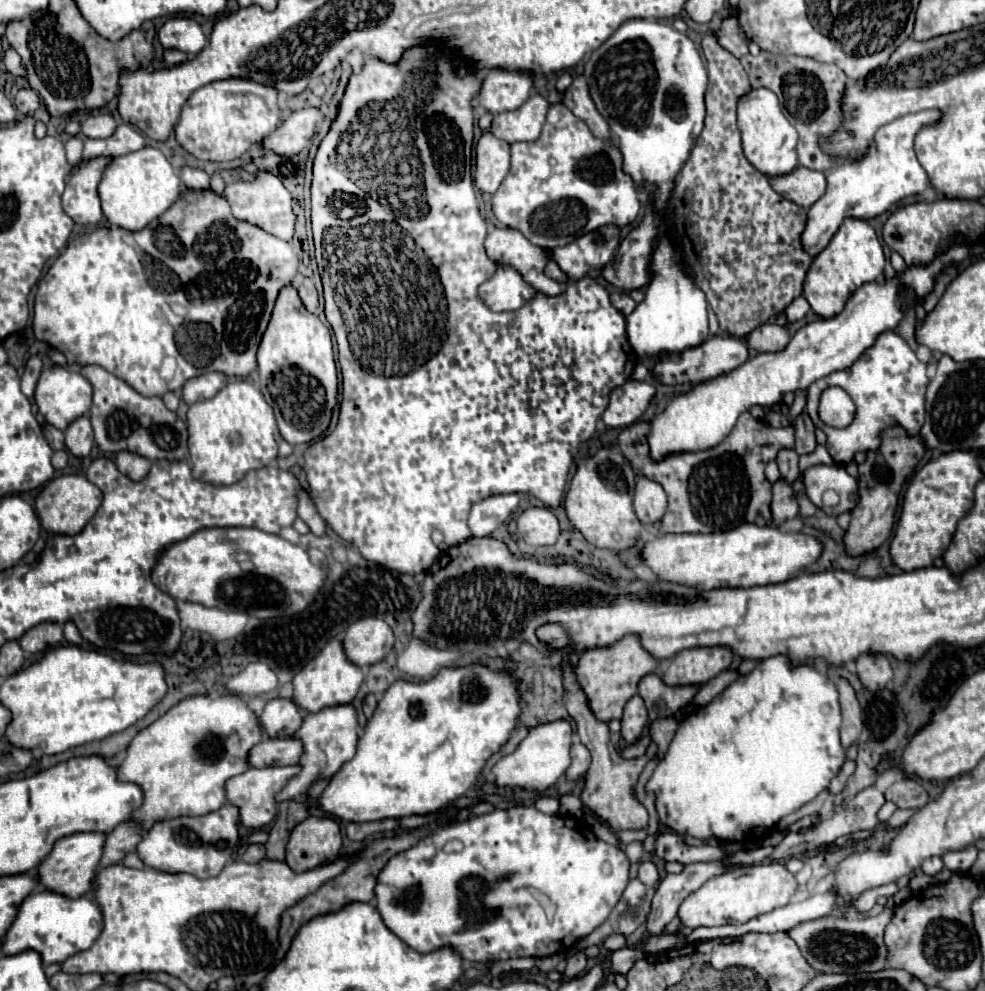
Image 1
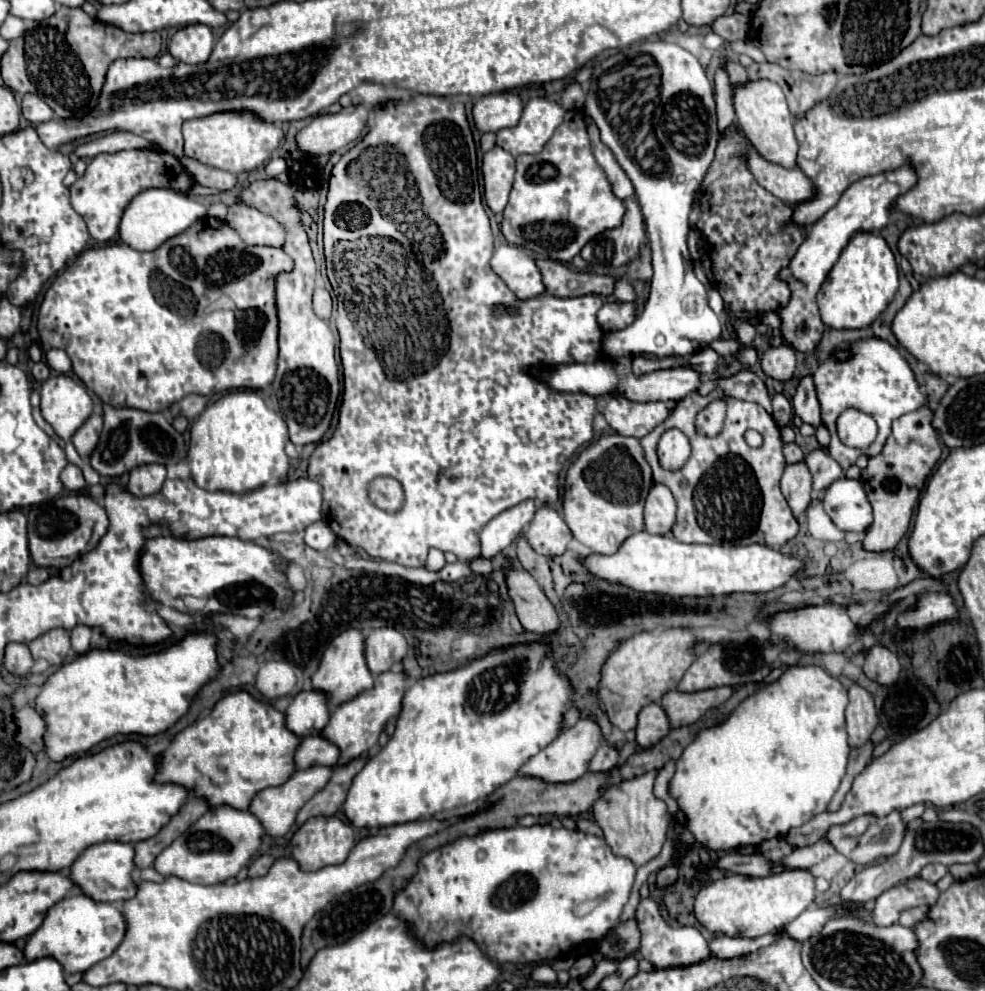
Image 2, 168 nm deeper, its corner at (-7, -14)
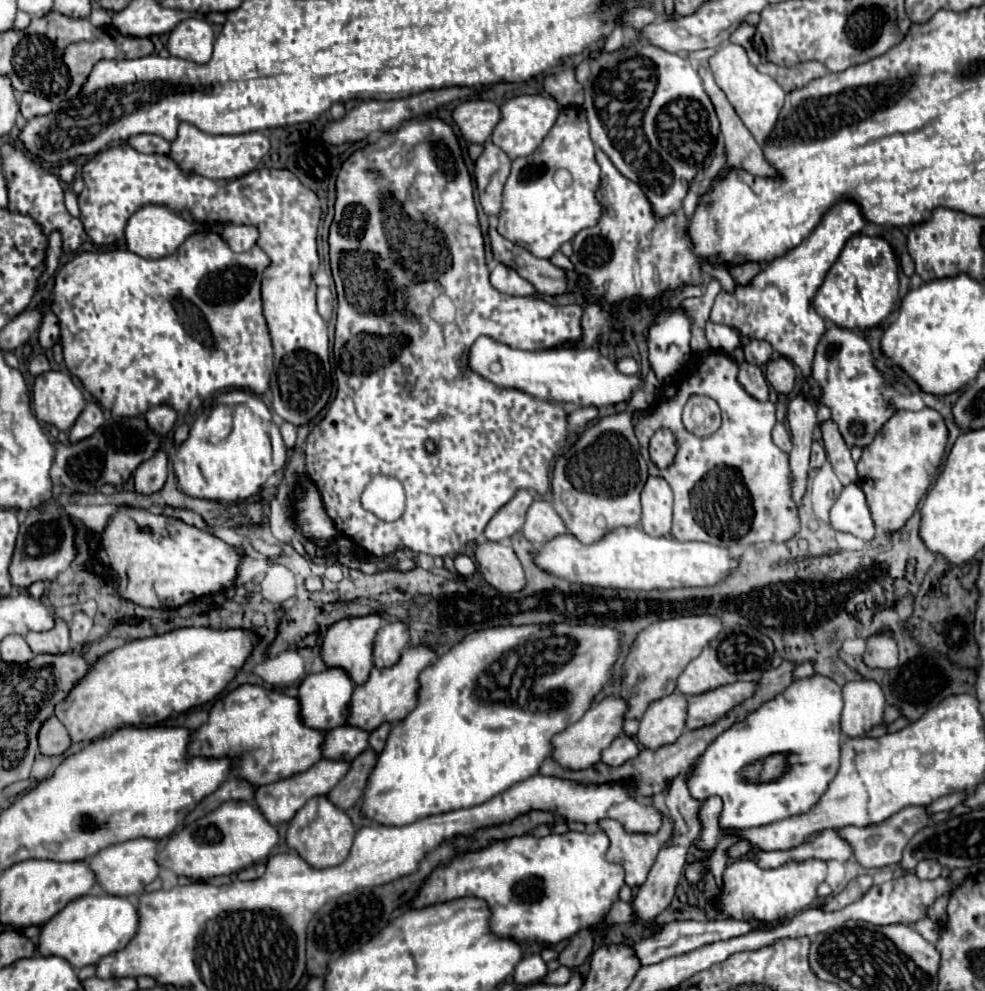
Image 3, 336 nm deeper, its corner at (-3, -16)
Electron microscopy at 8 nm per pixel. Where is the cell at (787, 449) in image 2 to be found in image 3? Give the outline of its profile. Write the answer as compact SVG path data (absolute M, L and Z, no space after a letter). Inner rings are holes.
M777 422L775 428L773 428L773 442L783 450L783 452L789 452L793 446L791 446L791 434L787 432L787 426L783 422Z

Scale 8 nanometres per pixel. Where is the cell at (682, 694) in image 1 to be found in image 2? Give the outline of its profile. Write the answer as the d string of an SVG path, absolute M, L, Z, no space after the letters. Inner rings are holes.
M733 686L709 688L709 690L701 690L701 692L693 692L693 694L673 690L673 692L665 694L665 698L661 700L661 706L669 714L671 726L681 728L681 726L695 724L707 710L717 708L723 702L727 702L733 692L735 692Z

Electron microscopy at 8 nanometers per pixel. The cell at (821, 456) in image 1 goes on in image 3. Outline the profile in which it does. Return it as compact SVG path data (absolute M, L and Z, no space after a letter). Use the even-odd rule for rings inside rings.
M813 442L811 446L811 468L821 468L827 460L827 454L825 454L825 448L819 444L819 442Z

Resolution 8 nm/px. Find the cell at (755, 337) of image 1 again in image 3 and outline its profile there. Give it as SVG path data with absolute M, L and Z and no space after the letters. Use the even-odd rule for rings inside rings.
M779 356L779 358L767 362L765 378L779 394L789 394L795 388L797 372L795 372L795 366L787 358Z

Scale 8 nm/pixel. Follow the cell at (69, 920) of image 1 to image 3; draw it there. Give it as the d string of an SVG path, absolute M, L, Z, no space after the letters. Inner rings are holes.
M81 896L67 904L53 920L41 926L37 952L41 956L61 956L73 964L73 968L83 968L97 964L103 956L123 950L127 942L137 932L137 908L121 896Z

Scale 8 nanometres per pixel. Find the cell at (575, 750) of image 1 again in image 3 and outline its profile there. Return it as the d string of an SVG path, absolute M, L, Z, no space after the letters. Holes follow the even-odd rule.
M619 736L613 740L605 752L601 752L601 762L609 766L621 766L623 762L635 758L639 754L639 746L629 738L629 736Z

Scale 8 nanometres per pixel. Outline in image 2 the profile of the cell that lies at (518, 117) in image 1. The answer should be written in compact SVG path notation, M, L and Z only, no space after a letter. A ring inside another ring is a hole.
M531 98L523 108L519 124L497 132L497 146L509 150L513 156L537 154L553 136L555 128L563 122L563 114L565 110L557 102Z

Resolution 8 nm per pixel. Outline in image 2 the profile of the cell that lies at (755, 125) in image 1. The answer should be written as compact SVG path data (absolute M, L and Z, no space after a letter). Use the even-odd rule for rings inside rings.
M761 78L761 80L749 80L745 84L733 86L733 108L737 114L737 124L745 130L745 134L749 134L749 140L753 142L753 146L757 146L761 156L785 168L797 166L795 160L797 160L799 146L793 134L791 112L787 108L787 100L779 84Z

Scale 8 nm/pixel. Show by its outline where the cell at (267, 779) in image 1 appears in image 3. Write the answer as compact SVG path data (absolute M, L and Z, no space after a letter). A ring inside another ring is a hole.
M319 760L317 764L313 764L313 768L301 772L297 776L291 776L291 778L285 778L285 780L279 780L279 782L273 782L273 784L257 788L255 790L255 804L257 804L257 808L261 808L261 812L265 812L265 818L269 820L269 824L279 826L283 822L289 822L295 816L295 812L305 806L305 802L309 798L327 794L345 776L347 770L349 770L347 762Z

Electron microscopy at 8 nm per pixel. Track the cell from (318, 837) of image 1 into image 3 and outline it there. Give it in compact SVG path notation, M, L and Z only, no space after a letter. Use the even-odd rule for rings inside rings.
M315 796L289 822L285 840L287 846L293 848L311 868L331 868L341 864L349 856L353 836L355 836L355 828L349 816L343 810L335 808L325 796Z

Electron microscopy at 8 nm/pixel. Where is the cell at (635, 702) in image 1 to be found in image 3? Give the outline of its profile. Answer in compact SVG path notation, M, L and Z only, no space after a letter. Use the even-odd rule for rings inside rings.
M683 694L655 700L639 720L637 740L651 750L675 742L685 732L685 714L687 698Z

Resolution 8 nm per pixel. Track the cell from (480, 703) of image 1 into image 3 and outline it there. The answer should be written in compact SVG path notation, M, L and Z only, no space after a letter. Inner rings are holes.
M547 624L547 626L503 626L503 628L489 628L475 634L465 636L463 642L455 644L447 654L439 656L435 664L427 666L419 674L419 690L417 690L417 706L407 714L405 720L397 722L391 728L387 744L383 752L377 756L377 764L369 774L369 784L365 786L365 796L361 804L361 816L375 820L377 824L385 826L405 826L425 816L443 814L457 808L469 808L491 800L493 796L501 794L503 790L511 788L513 784L527 780L529 776L537 774L541 762L551 754L551 738L563 732L569 724L577 722L591 706L595 694L607 684L611 676L611 666L619 656L619 634L607 626L569 626L569 624Z

